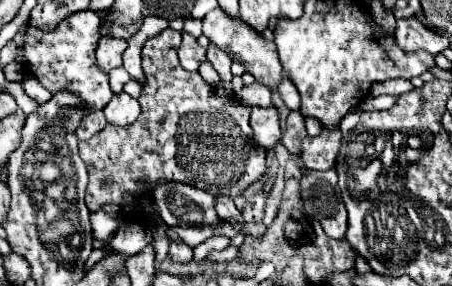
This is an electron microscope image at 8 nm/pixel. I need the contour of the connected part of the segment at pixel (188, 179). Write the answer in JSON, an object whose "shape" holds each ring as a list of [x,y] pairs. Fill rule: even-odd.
{"shape":[[[165,29],[161,35],[149,39],[141,51],[143,71],[147,75],[147,85],[141,91],[139,105],[141,115],[135,123],[127,127],[107,125],[101,133],[93,135],[89,141],[79,141],[79,157],[87,165],[89,185],[85,195],[85,205],[89,211],[99,211],[105,203],[123,203],[123,191],[131,191],[137,203],[137,219],[145,221],[149,211],[155,211],[151,191],[155,183],[177,179],[181,183],[191,183],[193,187],[203,187],[211,195],[241,195],[253,181],[257,181],[265,171],[265,149],[257,147],[253,141],[253,131],[249,127],[249,107],[241,105],[233,93],[219,95],[209,83],[203,81],[199,73],[189,73],[181,67],[177,59],[177,49],[181,43],[181,33]],[[137,181],[145,181],[147,189],[139,191]]]}

